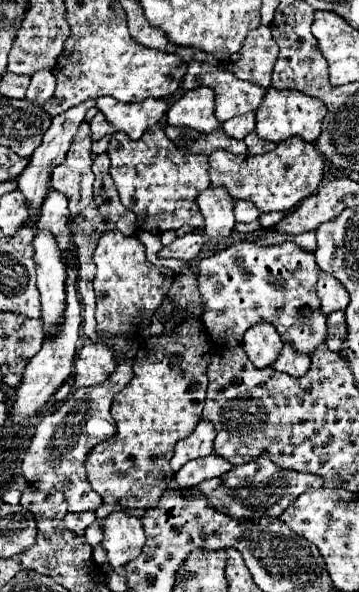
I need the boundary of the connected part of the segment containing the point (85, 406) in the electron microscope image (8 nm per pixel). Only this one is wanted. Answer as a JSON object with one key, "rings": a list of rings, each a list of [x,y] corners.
{"rings":[[[122,361],[120,367],[116,367],[116,371],[108,377],[108,381],[104,381],[104,385],[78,389],[68,401],[62,403],[58,411],[48,413],[36,427],[28,453],[22,461],[22,473],[28,479],[28,483],[36,489],[64,489],[64,497],[72,513],[94,511],[102,505],[100,495],[88,483],[84,459],[92,451],[92,447],[96,447],[104,439],[110,439],[116,433],[116,425],[110,415],[110,405],[114,395],[122,391],[130,379],[132,361]]]}

